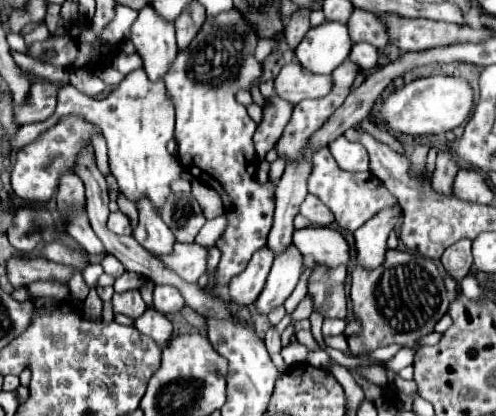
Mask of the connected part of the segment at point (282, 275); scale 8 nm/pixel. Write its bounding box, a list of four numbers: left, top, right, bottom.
[256,244,302,314]

